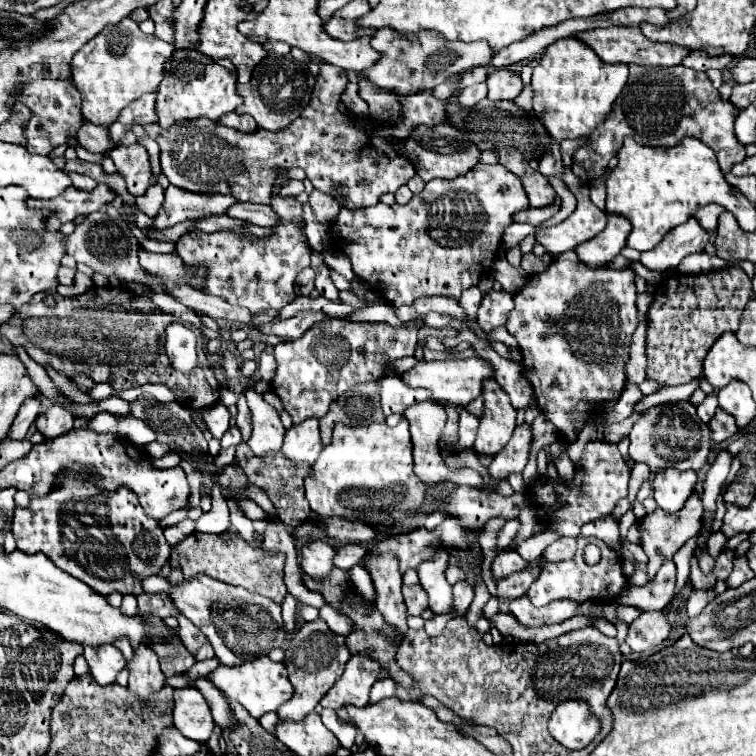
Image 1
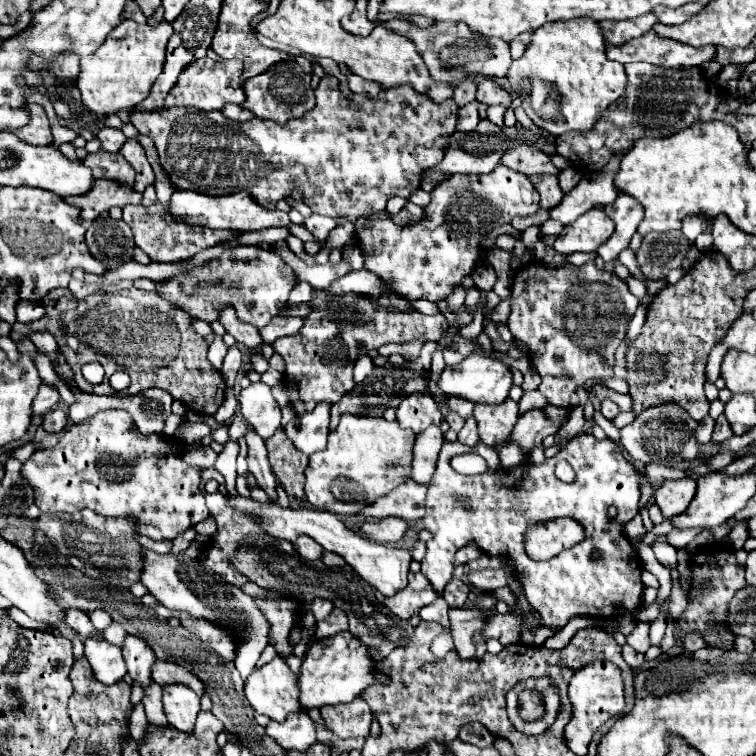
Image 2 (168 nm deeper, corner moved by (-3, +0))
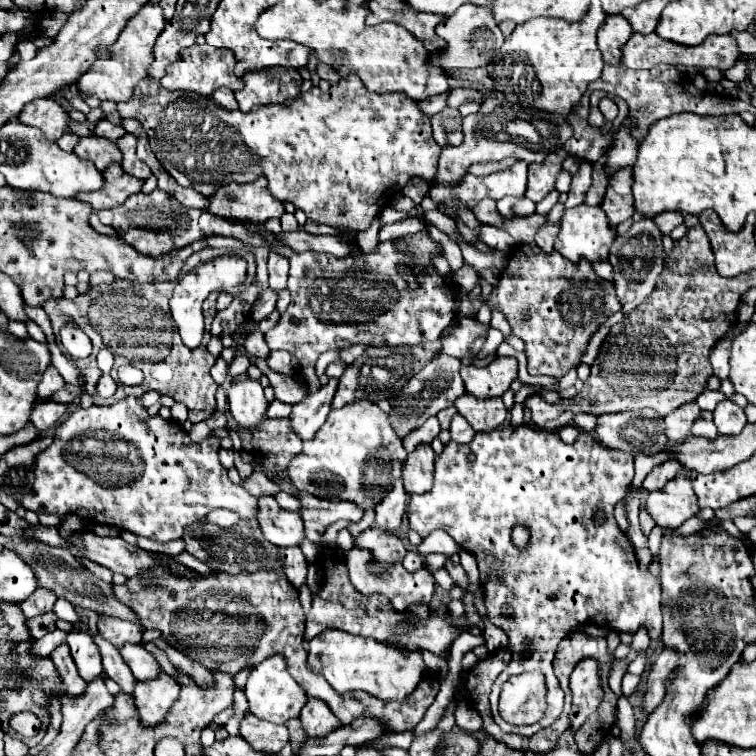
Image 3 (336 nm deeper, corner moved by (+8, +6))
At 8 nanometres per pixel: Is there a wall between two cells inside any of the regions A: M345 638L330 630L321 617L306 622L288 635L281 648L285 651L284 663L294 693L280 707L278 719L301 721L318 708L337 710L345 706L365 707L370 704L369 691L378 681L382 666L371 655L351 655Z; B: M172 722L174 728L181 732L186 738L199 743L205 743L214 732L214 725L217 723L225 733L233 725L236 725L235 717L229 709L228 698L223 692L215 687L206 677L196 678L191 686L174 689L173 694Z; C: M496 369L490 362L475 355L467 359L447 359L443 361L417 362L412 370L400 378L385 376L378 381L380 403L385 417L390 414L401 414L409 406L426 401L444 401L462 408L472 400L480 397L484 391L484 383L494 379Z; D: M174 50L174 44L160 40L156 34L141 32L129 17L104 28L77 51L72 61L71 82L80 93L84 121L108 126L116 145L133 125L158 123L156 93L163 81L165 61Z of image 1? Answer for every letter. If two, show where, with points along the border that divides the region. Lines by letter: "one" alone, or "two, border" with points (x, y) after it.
A: two, border (352, 655), (345, 664), (340, 677), (319, 701), (319, 707)
B: two, border (191, 686), (200, 693), (208, 706), (212, 718), (216, 722)
C: two, border (401, 377), (410, 387), (427, 389), (434, 400)
D: two, border (155, 93), (150, 91), (137, 97), (127, 104), (107, 125)

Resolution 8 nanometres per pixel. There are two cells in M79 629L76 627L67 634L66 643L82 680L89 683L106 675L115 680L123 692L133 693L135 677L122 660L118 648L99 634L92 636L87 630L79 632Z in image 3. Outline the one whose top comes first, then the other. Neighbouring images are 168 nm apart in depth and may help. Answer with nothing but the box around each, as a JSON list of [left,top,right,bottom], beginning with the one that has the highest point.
[[66,627,104,683],[92,634,135,694]]

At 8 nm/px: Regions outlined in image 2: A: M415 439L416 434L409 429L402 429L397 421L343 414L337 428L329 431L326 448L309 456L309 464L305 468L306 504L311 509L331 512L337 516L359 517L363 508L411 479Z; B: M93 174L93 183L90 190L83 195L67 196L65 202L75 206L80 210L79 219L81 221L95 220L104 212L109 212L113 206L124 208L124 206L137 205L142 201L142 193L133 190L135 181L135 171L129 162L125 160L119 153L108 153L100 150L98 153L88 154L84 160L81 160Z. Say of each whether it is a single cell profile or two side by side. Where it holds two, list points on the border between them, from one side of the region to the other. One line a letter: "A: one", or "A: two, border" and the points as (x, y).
A: one
B: two, border (94, 179), (112, 179), (120, 184), (128, 184), (132, 187)

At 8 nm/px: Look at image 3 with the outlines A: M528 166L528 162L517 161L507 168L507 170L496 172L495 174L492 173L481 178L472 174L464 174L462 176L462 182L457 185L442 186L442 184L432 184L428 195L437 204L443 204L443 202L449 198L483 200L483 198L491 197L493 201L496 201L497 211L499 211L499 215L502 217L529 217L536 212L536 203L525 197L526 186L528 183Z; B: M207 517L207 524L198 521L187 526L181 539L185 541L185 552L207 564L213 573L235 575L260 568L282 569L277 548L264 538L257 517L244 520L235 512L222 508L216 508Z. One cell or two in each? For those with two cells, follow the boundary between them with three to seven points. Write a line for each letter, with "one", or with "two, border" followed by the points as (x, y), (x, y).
A: two, border (524, 197), (504, 196), (496, 201)
B: two, border (241, 519), (234, 525), (226, 528), (210, 522), (207, 523)

